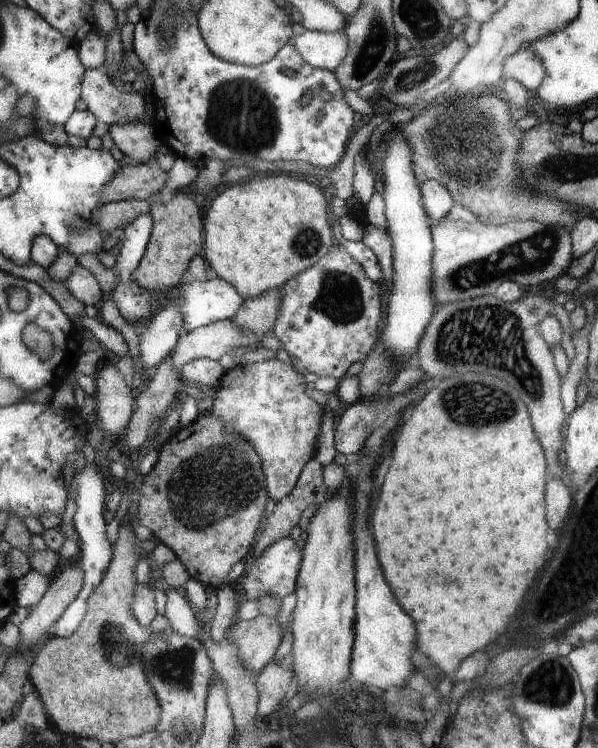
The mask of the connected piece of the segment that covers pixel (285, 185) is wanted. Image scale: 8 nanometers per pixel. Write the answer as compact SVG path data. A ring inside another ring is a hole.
M297 174L250 177L225 185L209 198L205 215L204 252L206 261L219 278L230 282L246 299L280 289L298 274L323 260L333 248L333 228L329 222L329 202L315 181Z

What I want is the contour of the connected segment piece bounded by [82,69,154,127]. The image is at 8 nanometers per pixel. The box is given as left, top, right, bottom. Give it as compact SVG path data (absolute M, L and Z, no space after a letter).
M86 69L82 100L98 120L109 127L137 120L154 124L153 109L147 111L143 92L119 92L108 74L101 69Z

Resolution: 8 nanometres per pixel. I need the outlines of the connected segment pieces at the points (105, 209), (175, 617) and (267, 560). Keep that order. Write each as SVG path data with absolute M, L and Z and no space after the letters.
M113 201L102 206L98 221L107 234L117 228L126 229L139 215L149 215L151 209L149 201Z
M171 586L163 592L166 595L165 616L171 624L171 629L184 637L199 638L201 632L199 622L197 622L193 610L189 606L187 597Z
M289 537L267 547L258 560L250 561L250 571L243 575L236 584L237 592L245 600L255 599L256 601L268 596L281 599L293 594L298 587L298 576L303 558L302 551L302 544Z

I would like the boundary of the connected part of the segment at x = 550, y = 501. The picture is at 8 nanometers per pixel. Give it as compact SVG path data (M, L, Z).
M547 477L546 502L547 526L549 530L559 530L572 506L572 497L559 479Z

